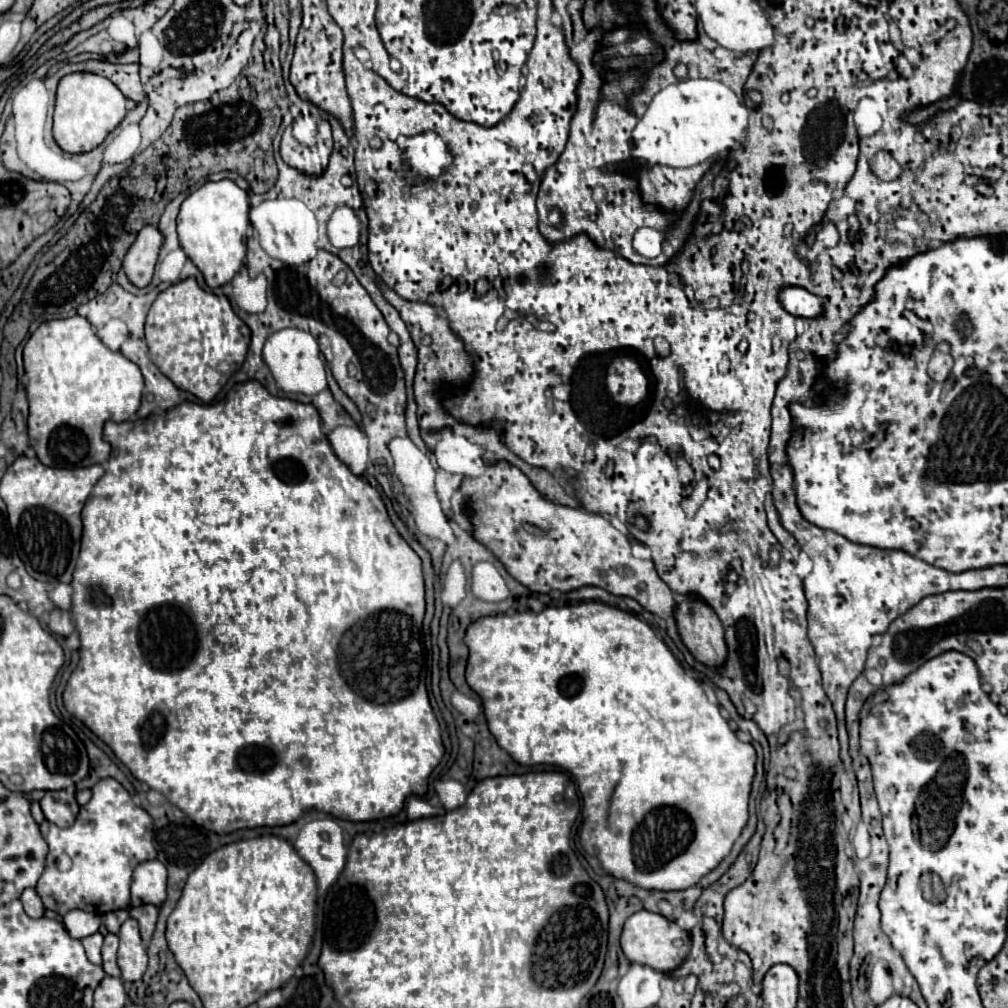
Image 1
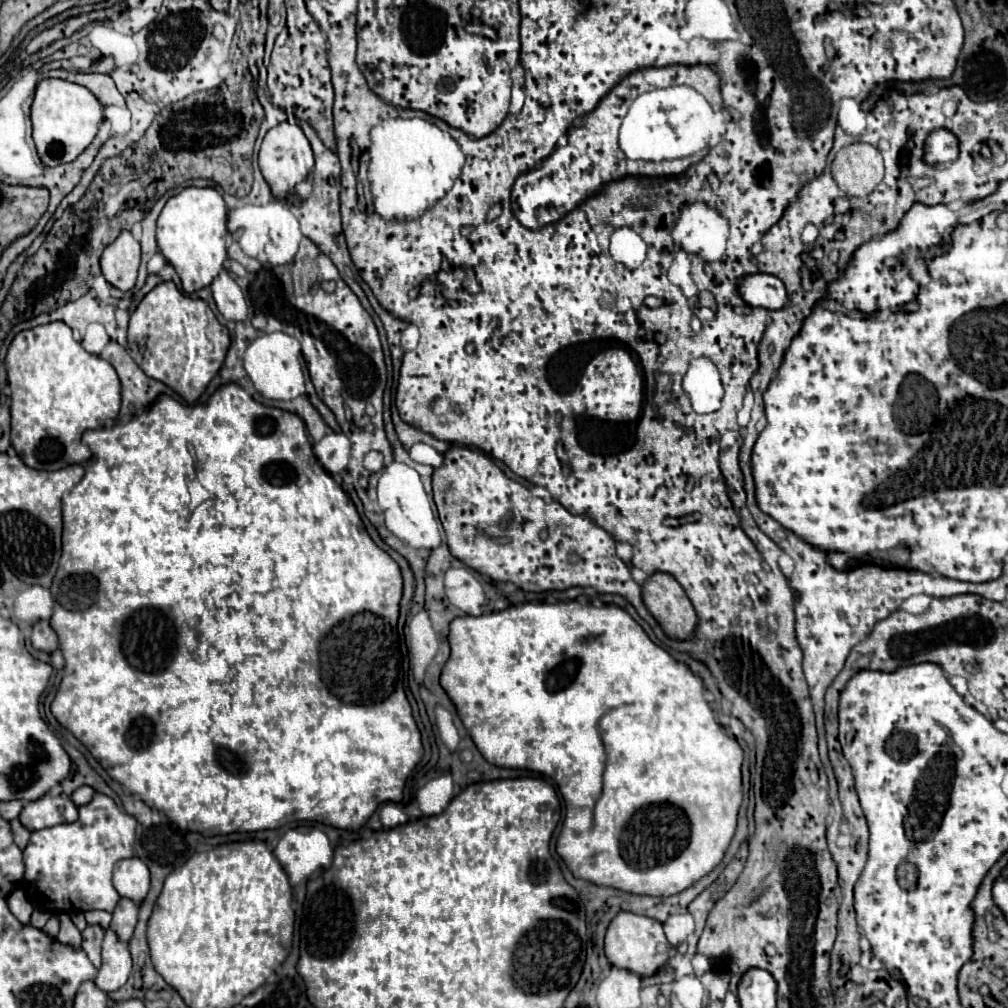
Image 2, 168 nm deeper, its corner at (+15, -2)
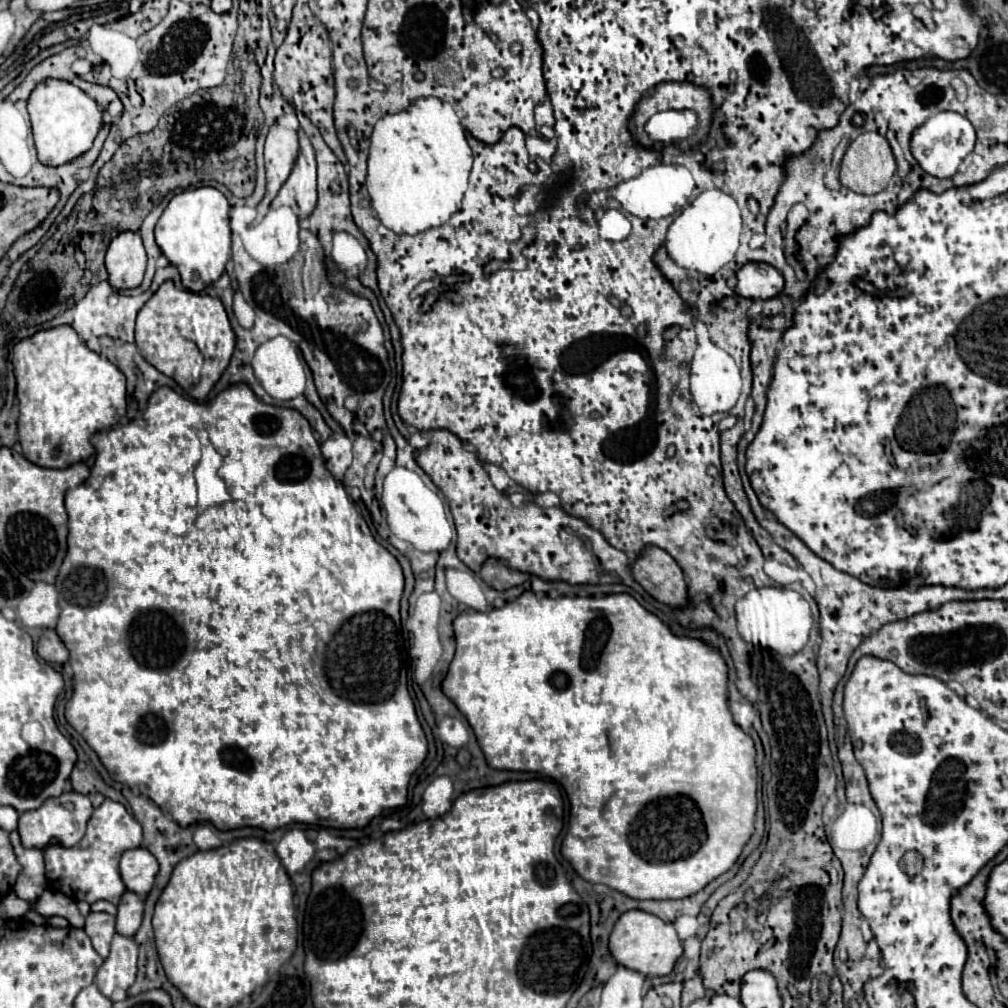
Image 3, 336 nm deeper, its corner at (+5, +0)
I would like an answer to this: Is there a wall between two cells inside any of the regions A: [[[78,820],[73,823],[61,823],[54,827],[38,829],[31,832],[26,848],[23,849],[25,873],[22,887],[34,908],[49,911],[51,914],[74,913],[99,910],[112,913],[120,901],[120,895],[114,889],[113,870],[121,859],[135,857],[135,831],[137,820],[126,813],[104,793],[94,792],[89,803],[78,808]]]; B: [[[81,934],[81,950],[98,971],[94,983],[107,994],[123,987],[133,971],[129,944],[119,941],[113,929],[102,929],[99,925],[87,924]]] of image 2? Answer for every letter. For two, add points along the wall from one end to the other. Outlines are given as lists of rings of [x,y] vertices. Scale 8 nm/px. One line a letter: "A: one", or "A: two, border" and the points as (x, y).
A: one
B: two, border (105, 929), (101, 949), (98, 968)

